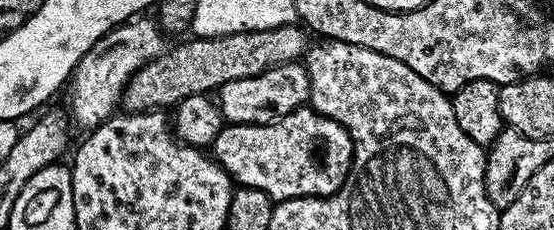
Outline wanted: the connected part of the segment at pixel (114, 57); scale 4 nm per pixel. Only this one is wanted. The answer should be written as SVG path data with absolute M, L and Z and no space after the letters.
M141 18L114 27L79 60L78 67L68 82L68 114L75 127L83 126L83 131L89 132L95 126L102 125L119 109L122 93L130 77L153 58L159 58L167 49L167 39L158 29L157 21L150 19L149 22L148 19Z

